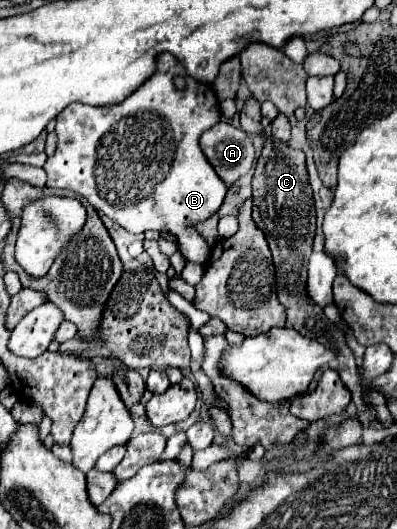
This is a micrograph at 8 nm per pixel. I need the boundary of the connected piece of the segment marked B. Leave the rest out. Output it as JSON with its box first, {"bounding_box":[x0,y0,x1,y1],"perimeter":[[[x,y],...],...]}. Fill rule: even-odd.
{"bounding_box":[43,52,227,264],"perimeter":[[[161,52],[155,58],[155,64],[157,68],[153,76],[147,78],[143,86],[139,86],[123,102],[111,106],[71,104],[57,116],[57,150],[43,166],[47,172],[47,186],[71,190],[87,198],[87,202],[97,212],[103,212],[127,232],[143,234],[145,230],[167,230],[177,236],[179,252],[189,262],[205,264],[211,250],[197,234],[195,224],[205,222],[219,210],[227,188],[203,156],[199,148],[199,136],[221,120],[219,100],[213,86],[191,78],[173,54]],[[175,76],[185,78],[183,90],[173,84]]]}

